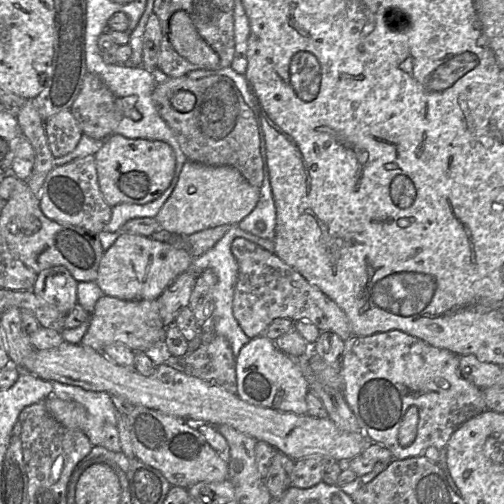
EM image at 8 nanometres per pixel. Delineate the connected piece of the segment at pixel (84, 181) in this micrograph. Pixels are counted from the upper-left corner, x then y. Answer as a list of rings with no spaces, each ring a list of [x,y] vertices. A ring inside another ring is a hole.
[[[94,155],[77,158],[61,166],[54,166],[44,181],[39,202],[41,211],[50,220],[58,224],[71,224],[94,234],[101,233],[111,219],[112,207],[106,203],[100,191]]]

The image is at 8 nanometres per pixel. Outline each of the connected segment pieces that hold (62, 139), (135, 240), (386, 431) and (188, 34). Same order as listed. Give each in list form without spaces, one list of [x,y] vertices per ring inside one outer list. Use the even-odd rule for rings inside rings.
[[[70,110],[61,111],[45,121],[45,134],[54,158],[72,152],[83,133]]]
[[[120,233],[115,243],[104,251],[95,282],[105,296],[121,300],[153,300],[159,298],[168,285],[189,268],[193,259],[185,248],[149,236]]]
[[[400,330],[370,336],[352,335],[344,344],[344,358],[340,365],[344,380],[344,398],[366,438],[385,447],[394,459],[404,460],[424,455],[431,446],[438,450],[444,449],[456,429],[487,410],[482,390],[461,376],[459,356],[451,351],[433,347]],[[412,406],[417,407],[419,412],[417,435],[410,445],[403,447],[398,441],[398,433],[405,413]]]
[[[176,11],[170,18],[170,43],[178,54],[197,64],[198,69],[219,69],[219,56],[200,37],[185,11]]]

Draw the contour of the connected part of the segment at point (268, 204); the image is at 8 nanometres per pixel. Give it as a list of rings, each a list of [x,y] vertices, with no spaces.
[[[267,158],[263,161],[263,183],[259,200],[252,212],[237,225],[258,237],[273,240],[276,227],[276,208],[272,195]]]

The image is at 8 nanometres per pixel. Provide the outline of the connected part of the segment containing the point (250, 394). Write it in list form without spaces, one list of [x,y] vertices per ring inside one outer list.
[[[265,335],[252,338],[236,357],[237,395],[257,406],[295,414],[307,414],[306,395],[309,386],[301,368],[291,356],[279,350]]]

